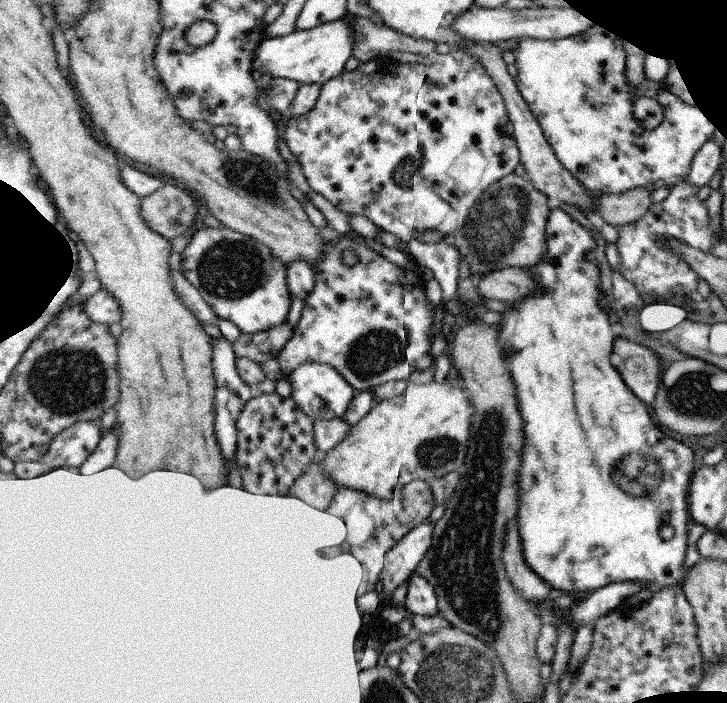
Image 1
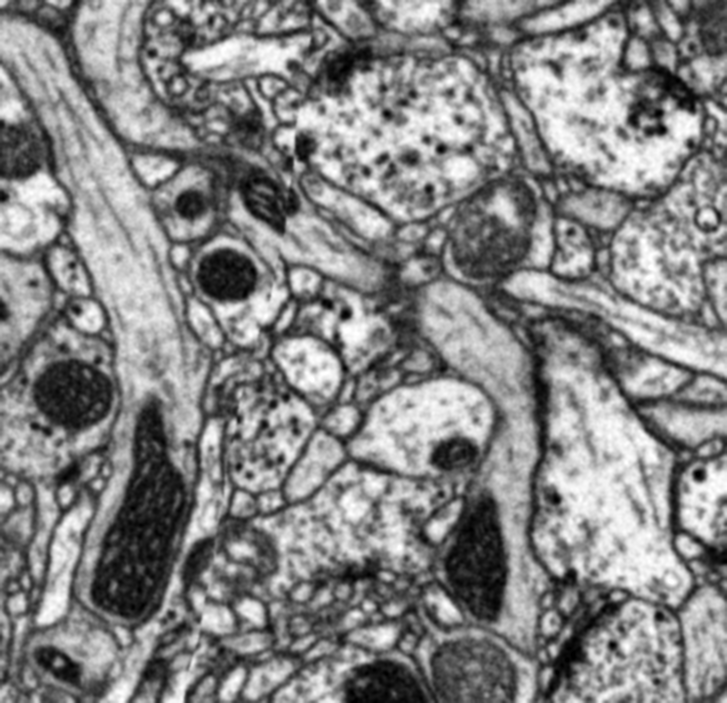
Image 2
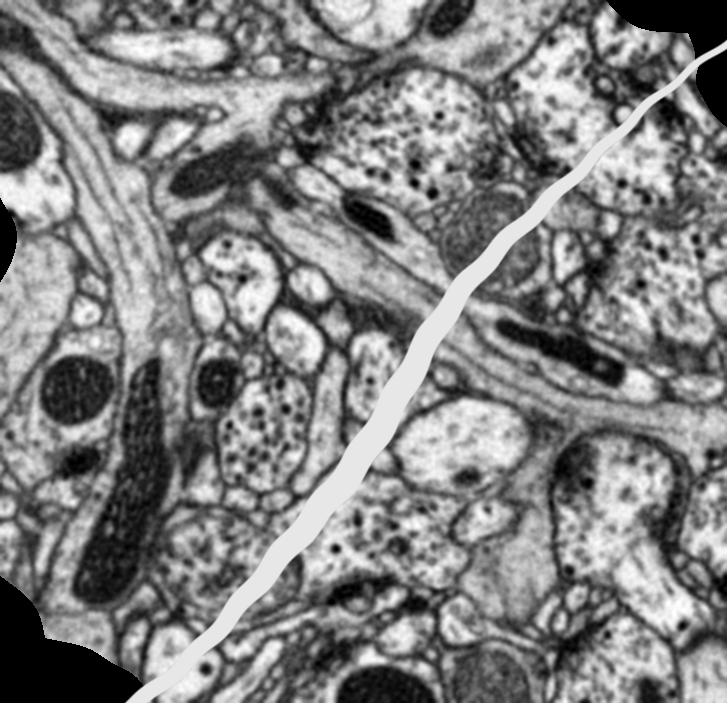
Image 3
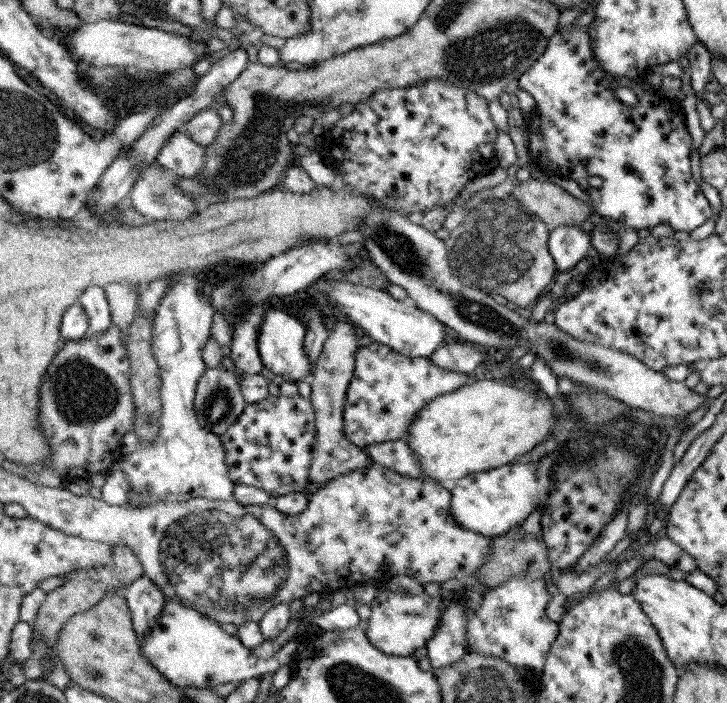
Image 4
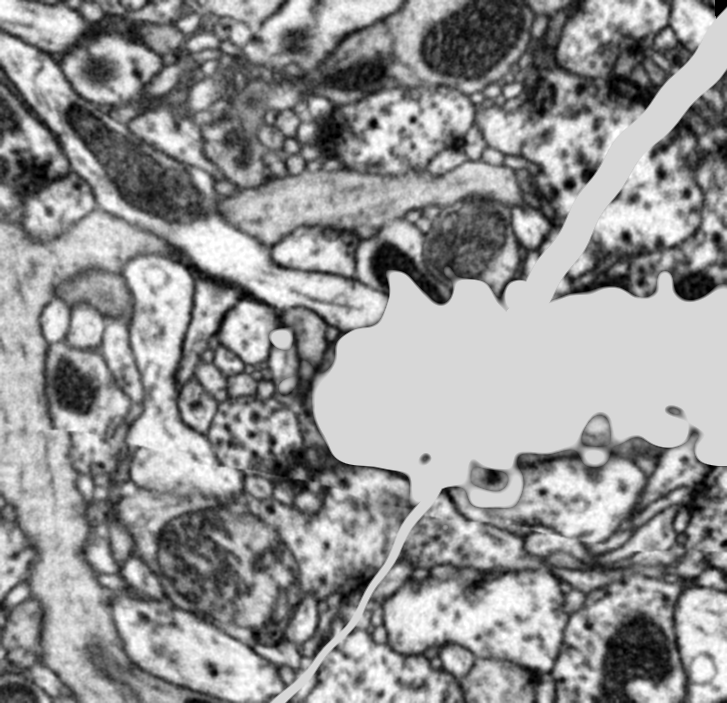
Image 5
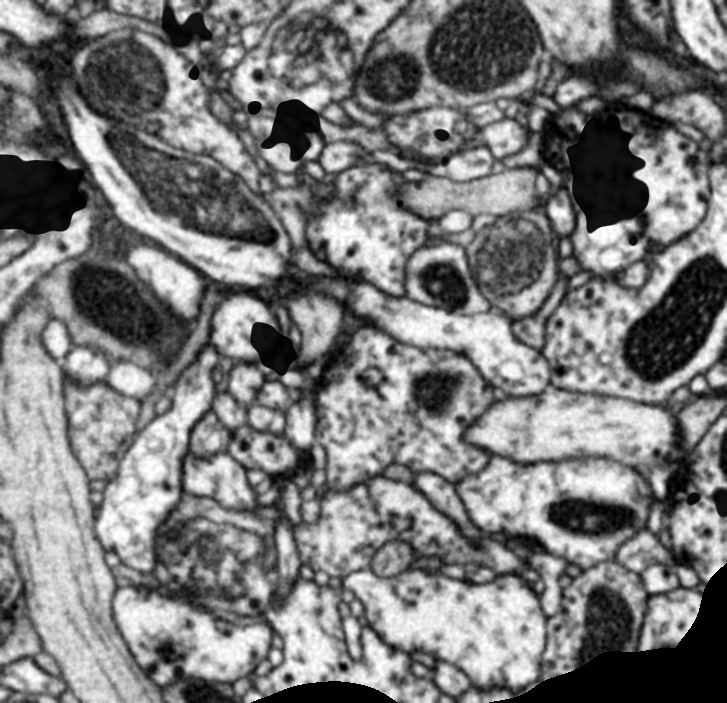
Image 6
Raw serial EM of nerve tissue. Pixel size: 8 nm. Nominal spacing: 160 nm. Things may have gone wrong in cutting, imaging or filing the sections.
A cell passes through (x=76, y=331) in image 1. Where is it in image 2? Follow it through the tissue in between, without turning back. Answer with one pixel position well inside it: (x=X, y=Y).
(x=61, y=404)

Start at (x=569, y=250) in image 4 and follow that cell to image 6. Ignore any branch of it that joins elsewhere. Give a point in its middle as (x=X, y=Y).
(x=558, y=208)

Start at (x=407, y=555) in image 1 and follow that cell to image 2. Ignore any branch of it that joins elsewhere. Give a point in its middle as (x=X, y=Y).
(x=437, y=531)

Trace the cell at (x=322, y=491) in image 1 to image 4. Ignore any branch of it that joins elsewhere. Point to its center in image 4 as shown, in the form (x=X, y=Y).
(x=336, y=455)

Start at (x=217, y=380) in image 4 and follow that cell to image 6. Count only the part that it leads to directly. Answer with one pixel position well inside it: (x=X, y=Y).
(x=210, y=438)

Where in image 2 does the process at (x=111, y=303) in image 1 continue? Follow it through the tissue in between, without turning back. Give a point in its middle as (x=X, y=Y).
(x=86, y=314)

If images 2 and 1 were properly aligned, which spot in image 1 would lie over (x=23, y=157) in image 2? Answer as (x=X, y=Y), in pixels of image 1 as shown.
(x=22, y=160)

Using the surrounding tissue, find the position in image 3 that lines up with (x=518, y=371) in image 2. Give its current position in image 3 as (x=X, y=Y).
(x=525, y=391)

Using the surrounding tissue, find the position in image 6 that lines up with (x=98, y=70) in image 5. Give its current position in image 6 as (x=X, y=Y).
(x=127, y=80)

